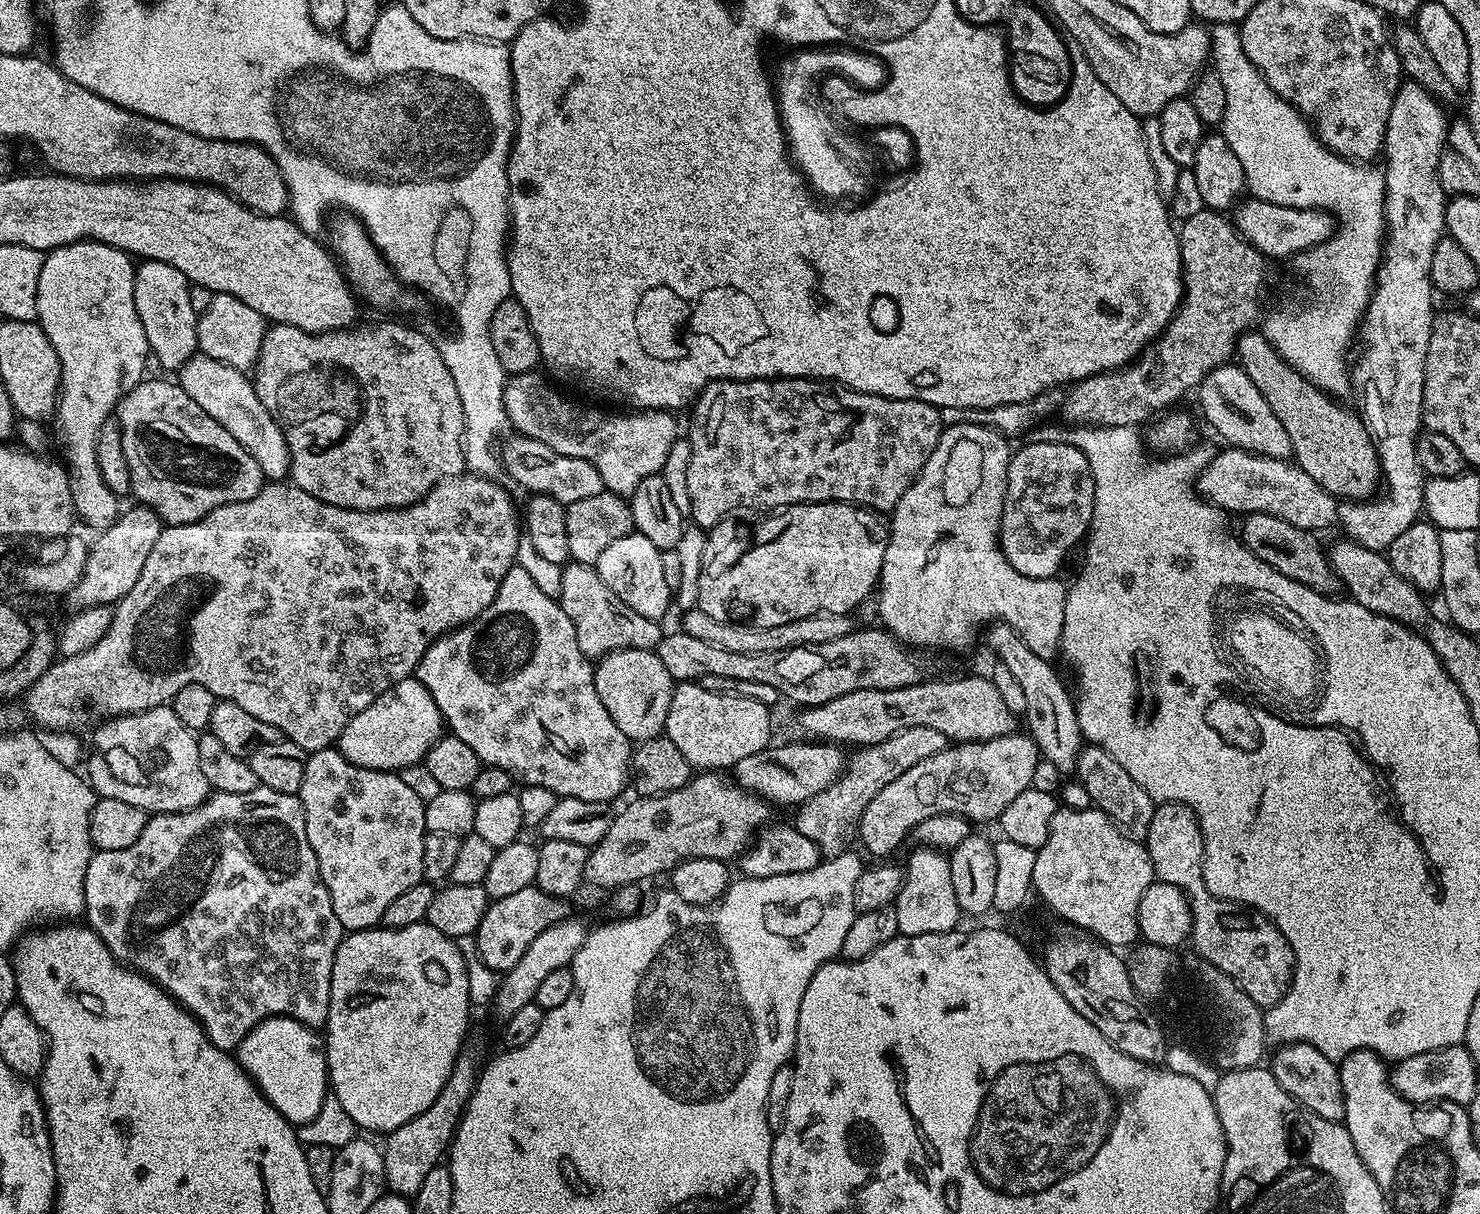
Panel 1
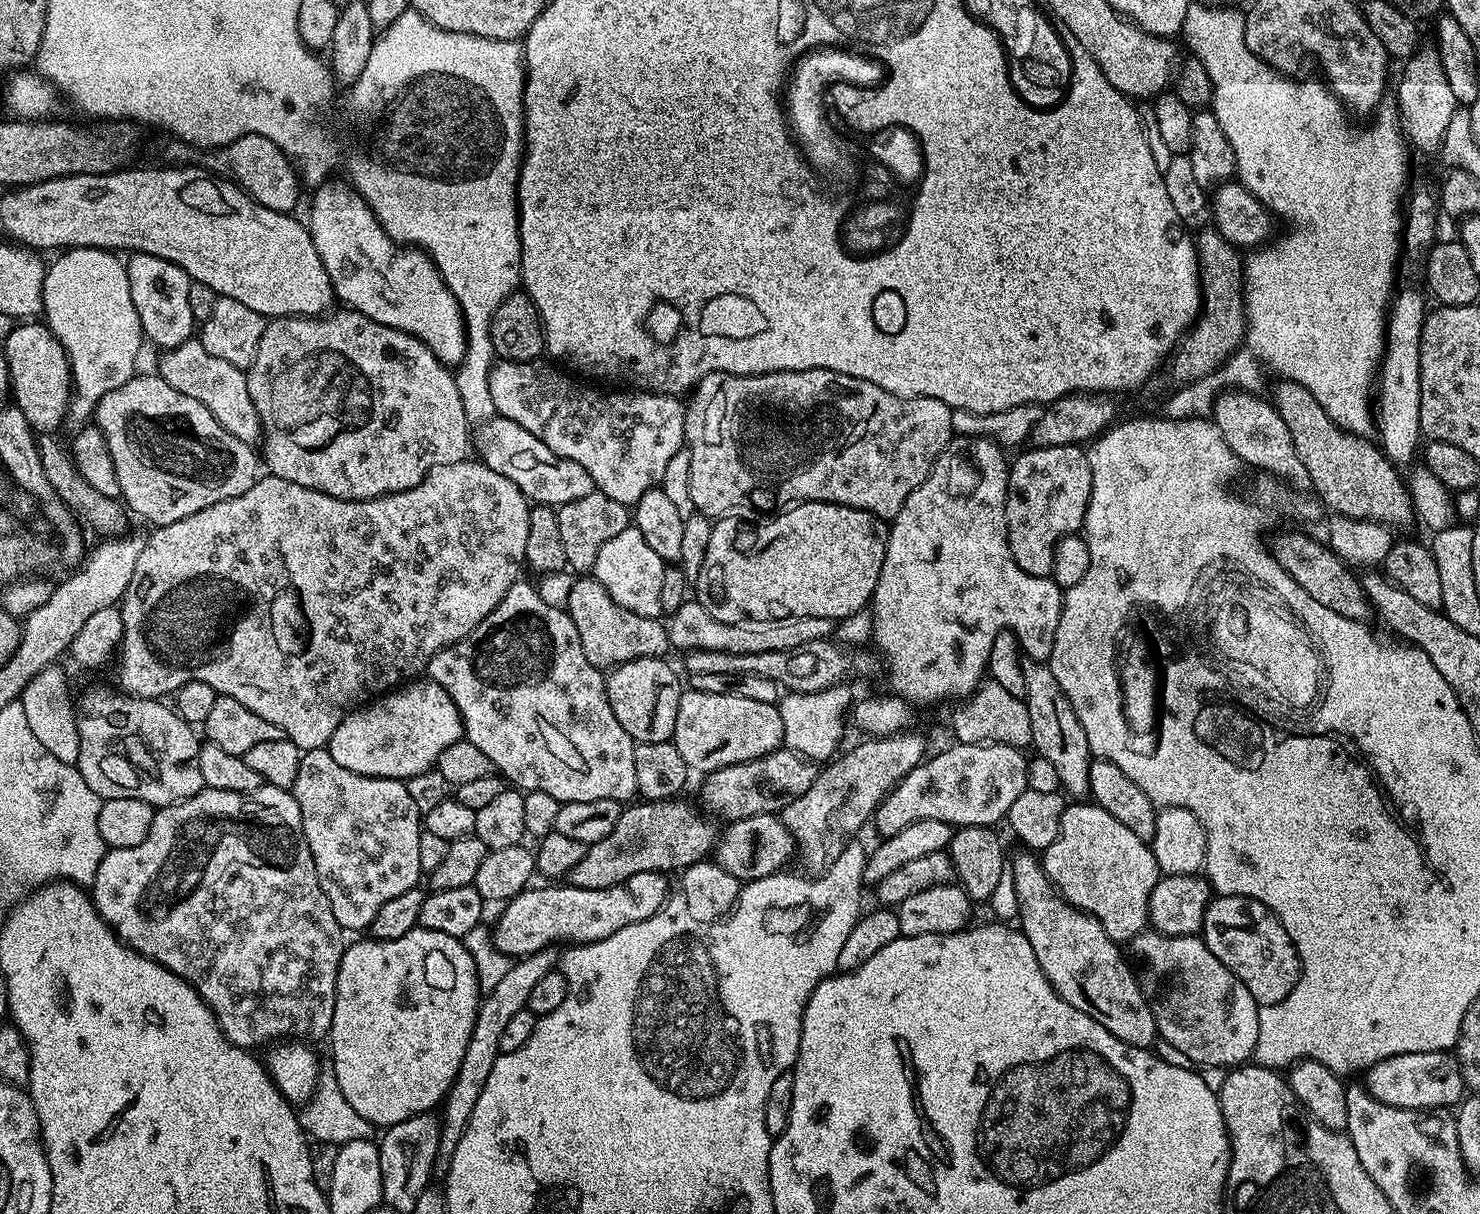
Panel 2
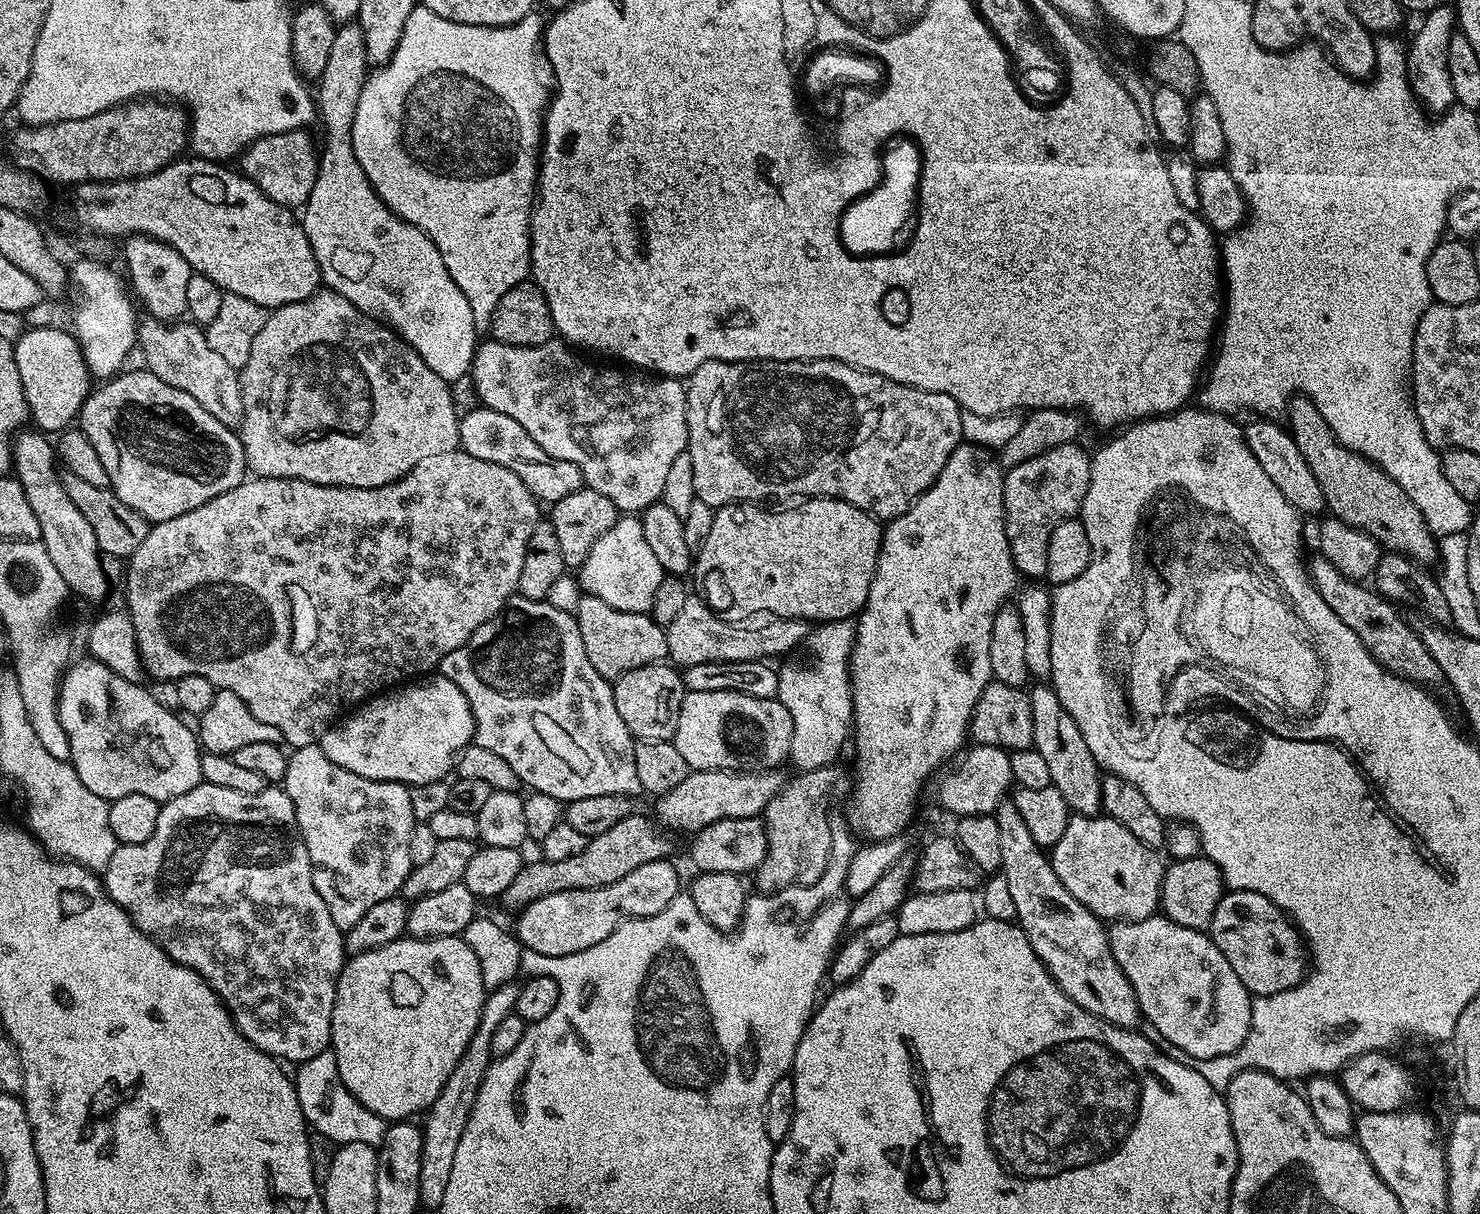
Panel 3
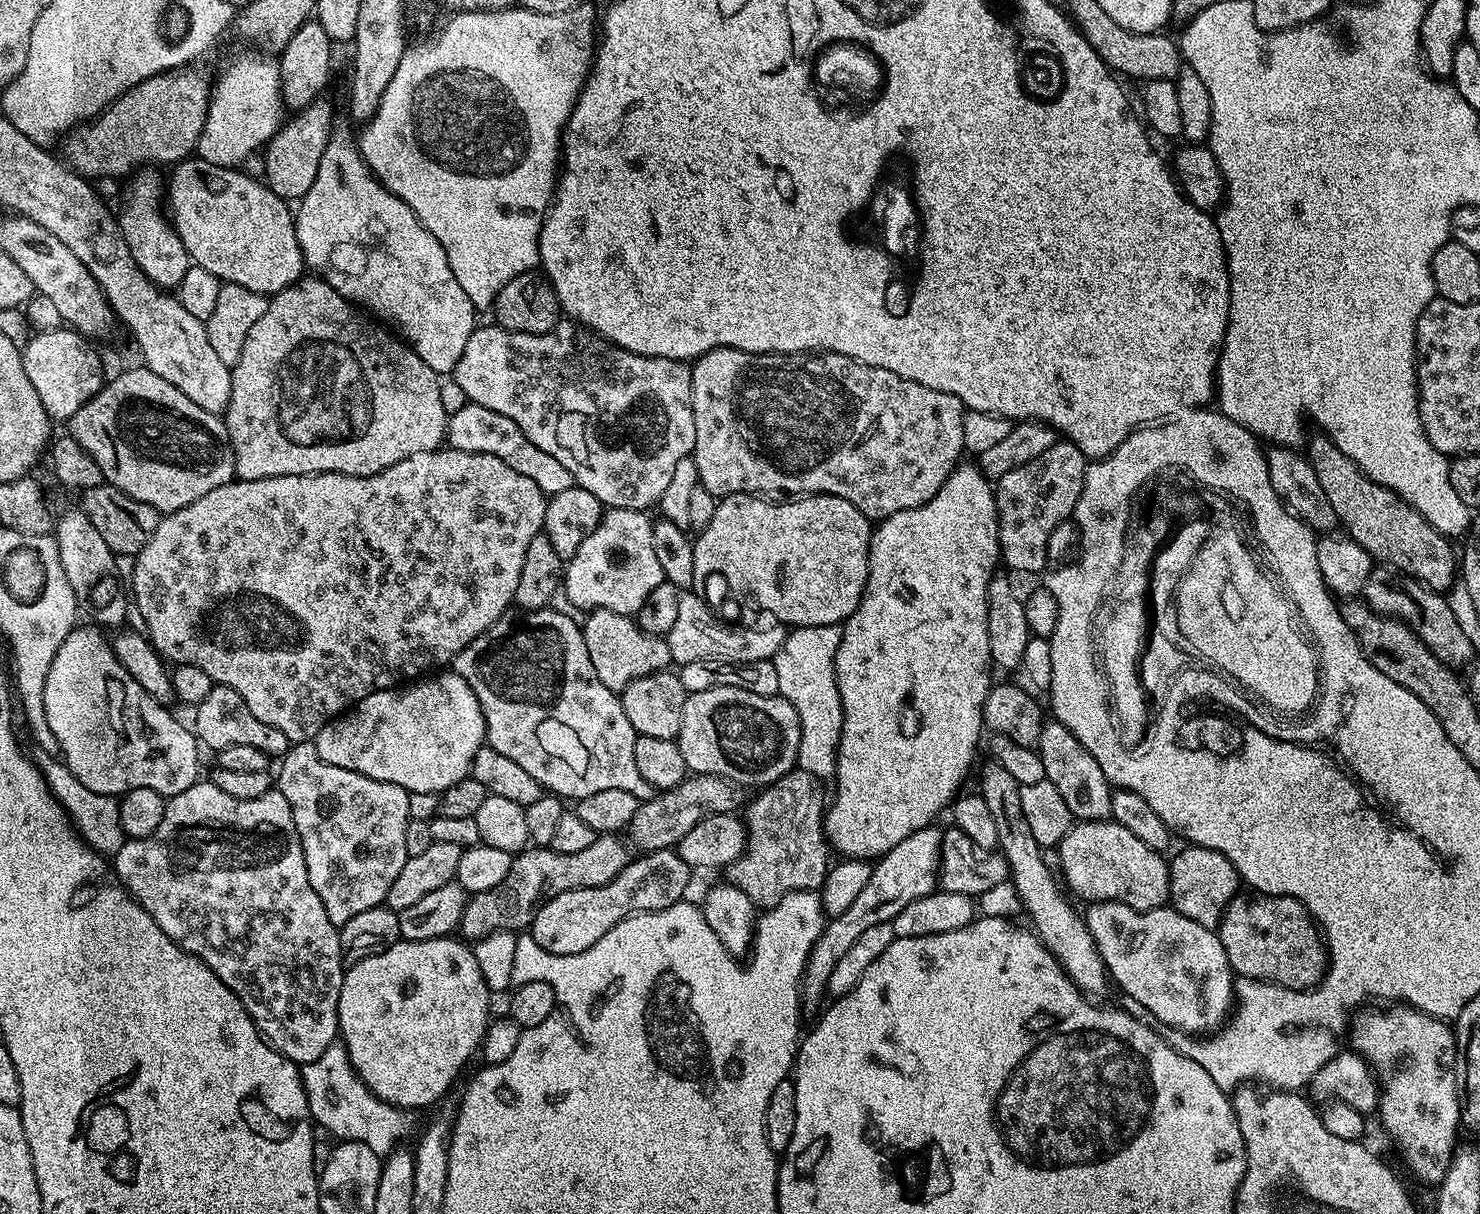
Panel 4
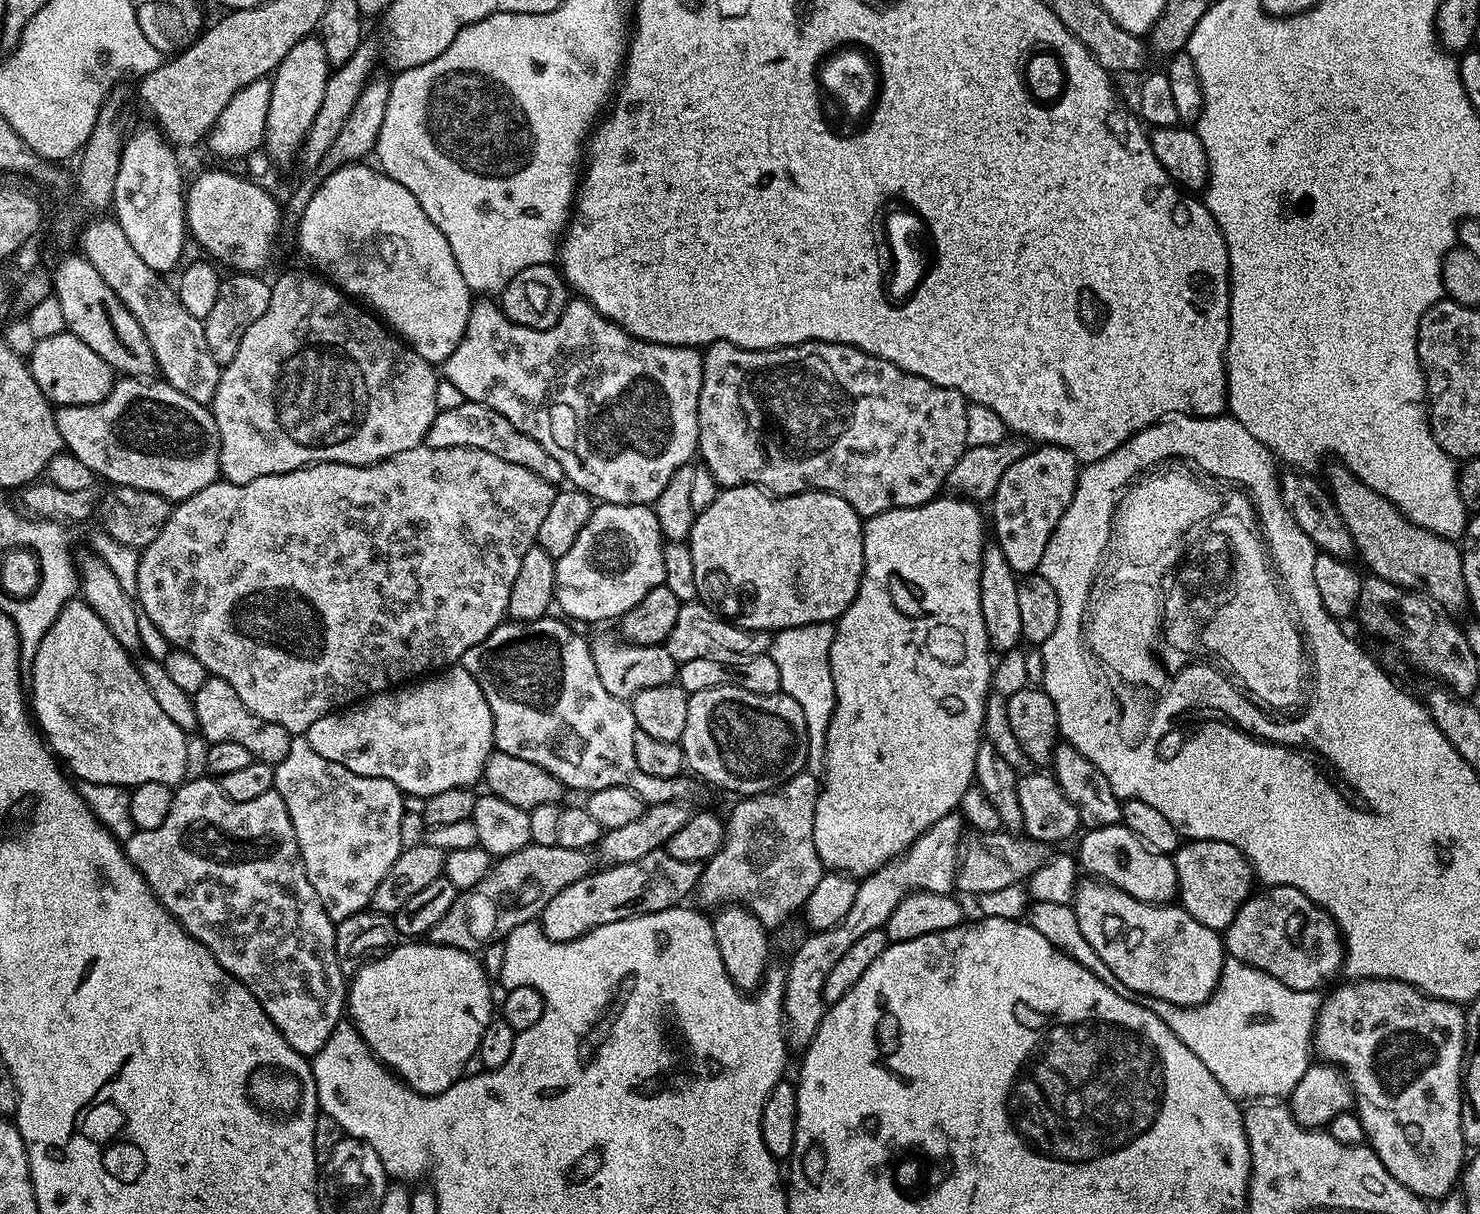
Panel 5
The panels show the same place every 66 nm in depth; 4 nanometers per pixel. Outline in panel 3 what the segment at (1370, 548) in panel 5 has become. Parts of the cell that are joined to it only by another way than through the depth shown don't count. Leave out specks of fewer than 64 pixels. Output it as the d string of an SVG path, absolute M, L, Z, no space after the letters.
M1297 394L1288 401L1286 427L1294 442L1298 442L1298 450L1306 466L1310 466L1318 486L1322 486L1327 511L1335 519L1370 534L1381 549L1403 552L1421 566L1437 563L1438 537L1426 526L1422 510L1410 502L1410 494L1406 494L1406 490L1402 490L1402 486L1398 486L1398 482L1377 464L1342 446L1310 397Z

